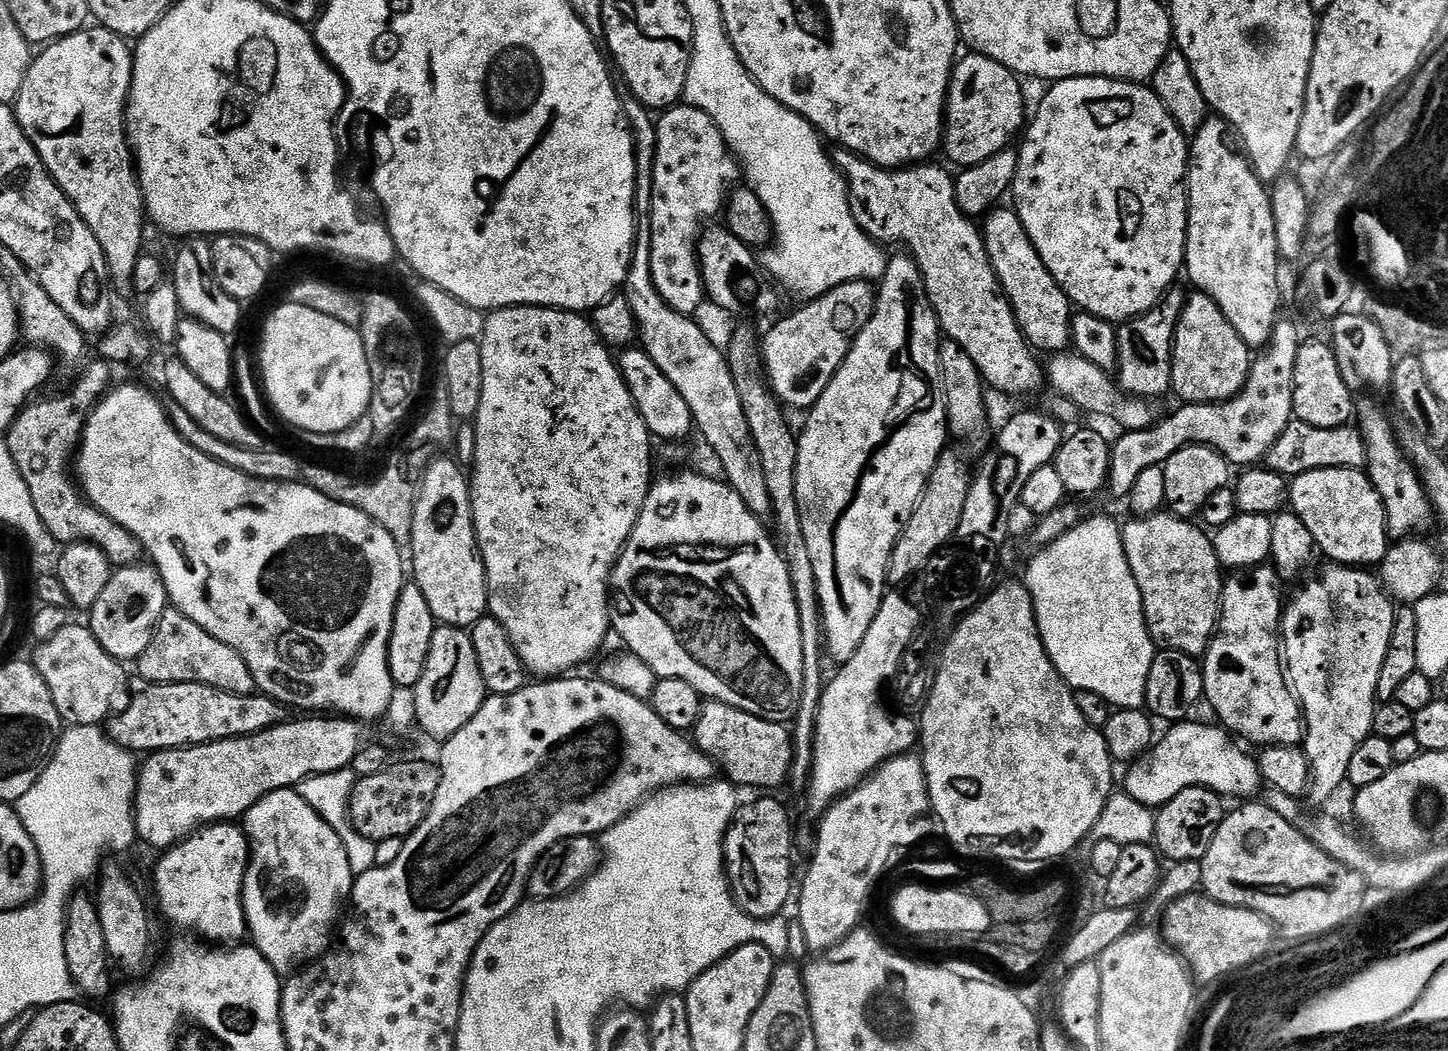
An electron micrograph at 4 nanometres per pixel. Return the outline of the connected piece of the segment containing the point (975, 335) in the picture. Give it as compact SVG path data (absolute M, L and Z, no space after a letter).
M840 150L835 153L836 167L844 174L848 182L848 197L854 218L858 226L867 236L881 245L905 244L907 255L916 261L928 291L928 297L940 319L940 327L947 339L958 342L970 358L974 358L974 366L978 366L985 385L997 388L1000 392L1009 392L1012 396L1020 396L1023 392L1039 393L1046 384L1046 372L1039 364L1037 353L1024 338L1020 323L1012 309L1012 303L1000 285L994 266L988 257L984 238L979 227L976 228L971 219L956 201L956 182L953 173L939 168L936 162L921 162L915 166L903 168L880 168L854 152Z

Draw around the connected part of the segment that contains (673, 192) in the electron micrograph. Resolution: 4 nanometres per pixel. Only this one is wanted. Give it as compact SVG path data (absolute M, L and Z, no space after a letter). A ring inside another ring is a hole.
M686 103L659 113L656 120L656 157L650 214L650 274L654 278L654 286L658 286L658 294L662 294L669 306L684 316L695 317L700 303L706 300L704 276L700 273L701 235L706 225L725 211L729 195L737 187L736 179L740 180L741 176L741 162L728 149L726 138L722 138L722 130L718 130L710 114L702 114L702 110L691 108Z

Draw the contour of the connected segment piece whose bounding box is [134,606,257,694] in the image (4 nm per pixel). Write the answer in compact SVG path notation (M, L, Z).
M171 606L162 614L150 646L142 650L134 668L140 671L139 679L149 684L198 682L230 694L253 694L257 691L254 674L250 674L250 666L246 666L238 650L226 646L226 642L218 642L218 638L206 634L198 622L190 622L186 614Z

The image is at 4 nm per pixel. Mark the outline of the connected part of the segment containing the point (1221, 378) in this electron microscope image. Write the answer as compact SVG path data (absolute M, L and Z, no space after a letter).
M1196 290L1184 301L1184 309L1176 327L1176 343L1172 346L1172 386L1171 391L1177 392L1185 404L1217 404L1223 400L1234 398L1242 390L1248 372L1252 369L1253 353L1238 338L1238 330L1230 326L1226 314L1206 293Z

